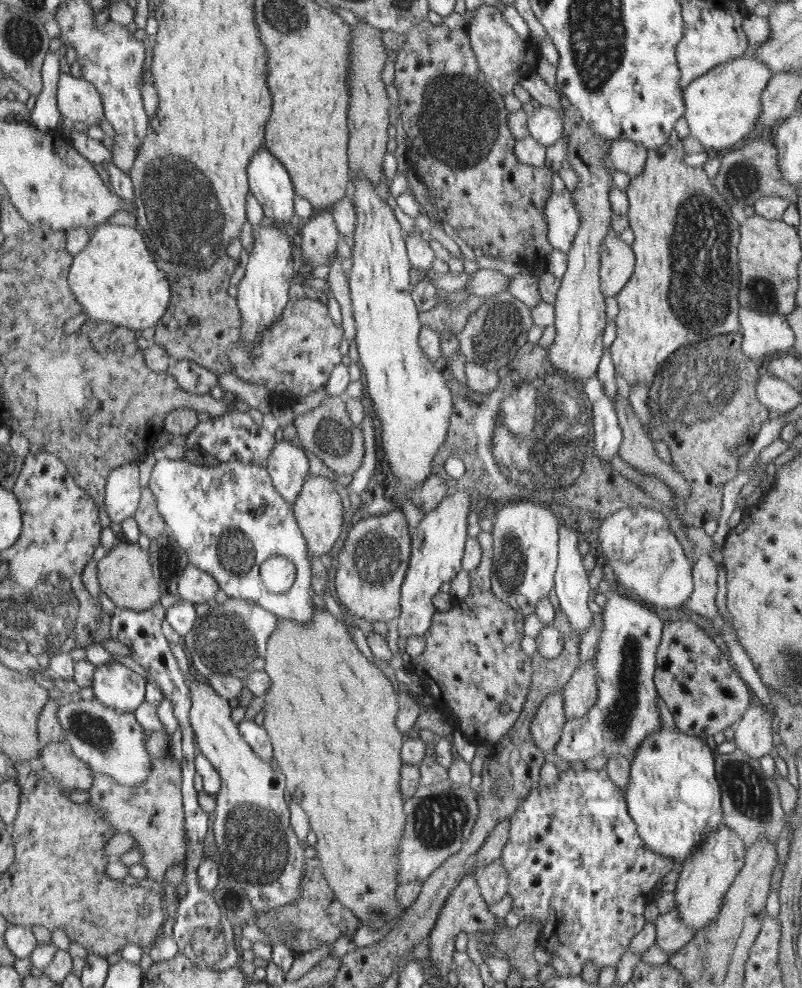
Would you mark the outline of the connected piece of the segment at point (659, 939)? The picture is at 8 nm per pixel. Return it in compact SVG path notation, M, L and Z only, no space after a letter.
M677 908L664 915L659 915L654 926L656 926L656 946L670 956L684 948L689 940L692 940L692 937L698 933L684 925Z

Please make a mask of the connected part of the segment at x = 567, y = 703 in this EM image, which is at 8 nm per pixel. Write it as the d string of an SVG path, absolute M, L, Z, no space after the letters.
M593 659L580 664L563 686L563 709L567 721L582 718L596 702L598 687Z

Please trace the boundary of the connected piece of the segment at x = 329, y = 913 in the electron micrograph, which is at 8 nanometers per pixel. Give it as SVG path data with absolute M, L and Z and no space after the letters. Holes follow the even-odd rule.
M312 846L305 849L306 866L304 866L304 869L306 870L303 870L303 880L299 884L302 888L302 891L299 892L299 899L295 903L287 904L284 908L276 907L270 910L269 914L256 914L253 910L254 918L250 922L258 925L260 931L268 936L272 943L285 942L285 944L289 944L294 954L316 950L322 944L331 945L338 938L342 939L344 935L352 938L354 931L361 928L360 920L356 918L351 909L346 908L343 904L340 904L339 900L336 900L335 892L332 892L329 887L330 884L321 871L320 860L316 856L316 852ZM284 923L303 930L298 932L296 940L292 940L292 938L283 939L283 934L278 927L284 925Z

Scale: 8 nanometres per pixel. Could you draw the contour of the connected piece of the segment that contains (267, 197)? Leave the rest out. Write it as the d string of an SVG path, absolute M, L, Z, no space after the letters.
M260 148L248 164L252 194L262 205L265 218L274 224L292 222L294 189L286 168L272 156L270 149Z

